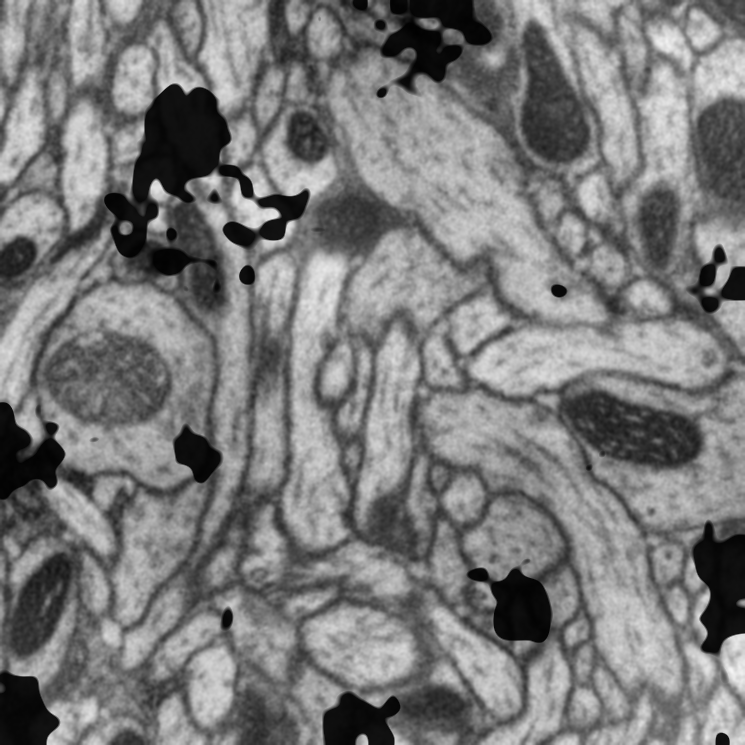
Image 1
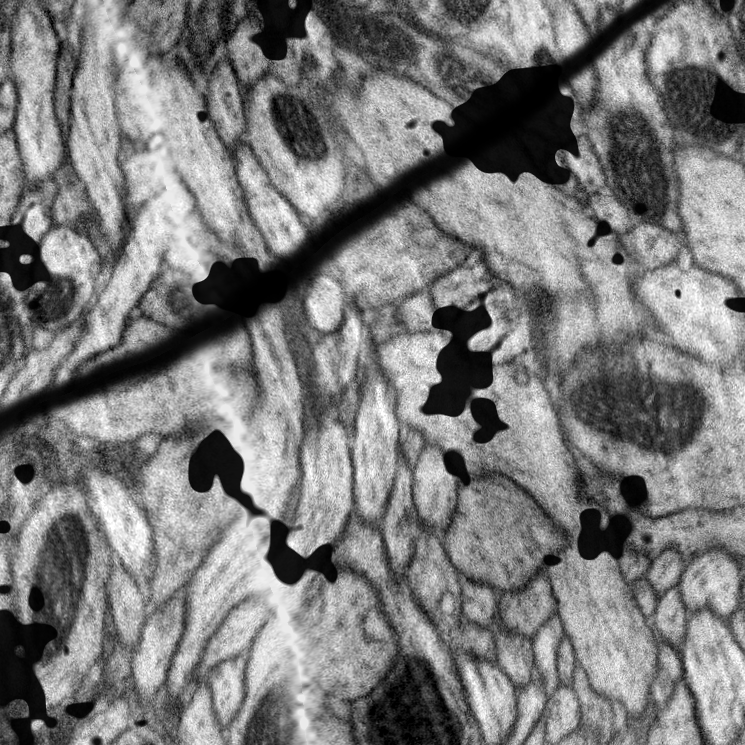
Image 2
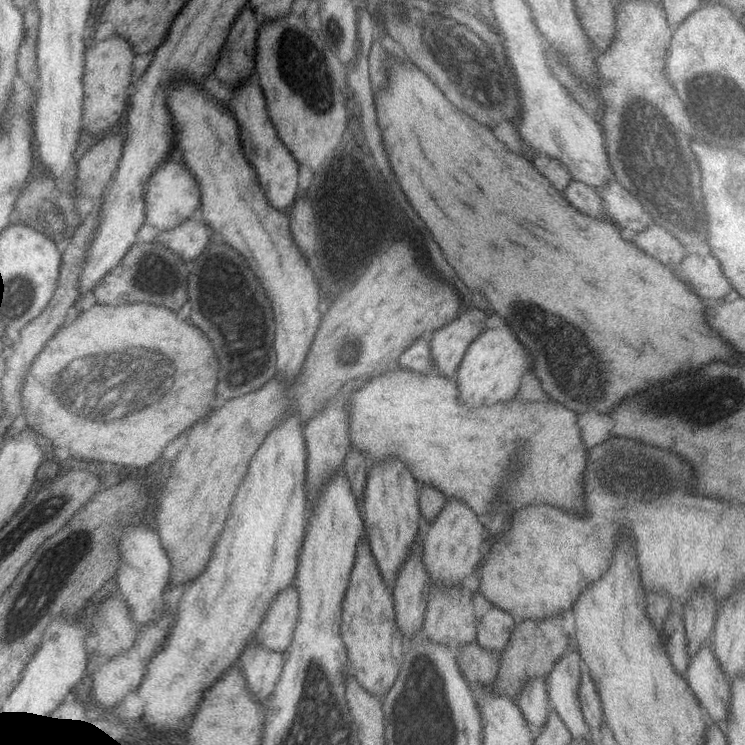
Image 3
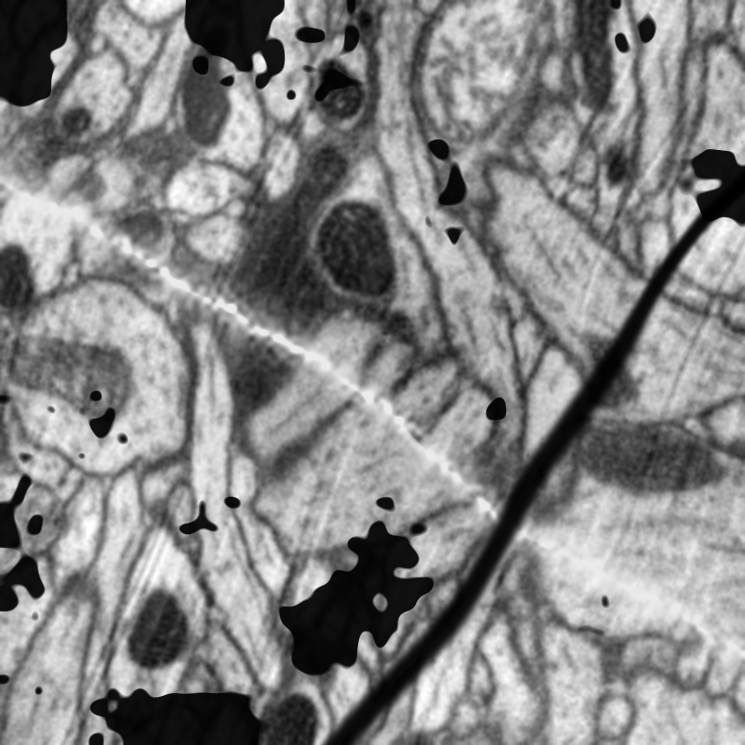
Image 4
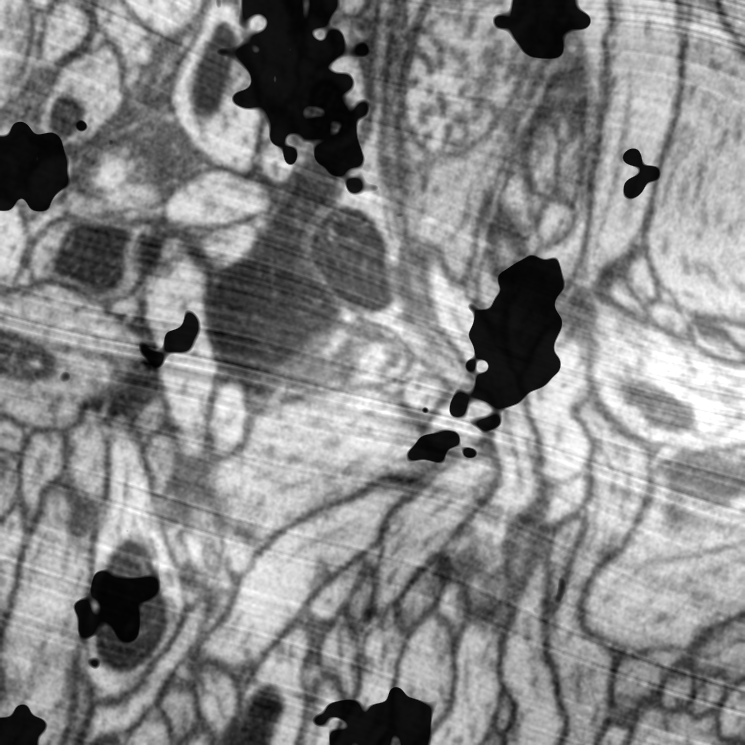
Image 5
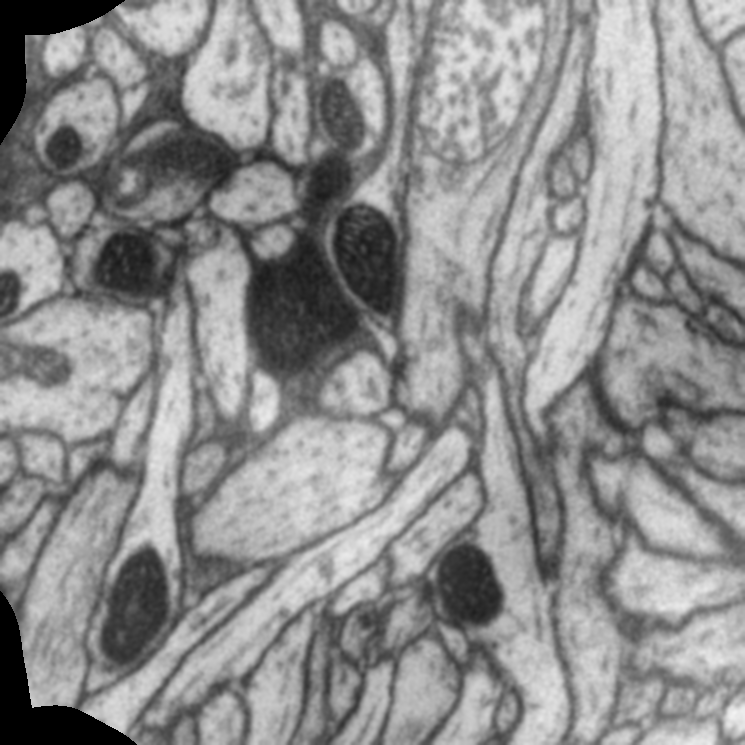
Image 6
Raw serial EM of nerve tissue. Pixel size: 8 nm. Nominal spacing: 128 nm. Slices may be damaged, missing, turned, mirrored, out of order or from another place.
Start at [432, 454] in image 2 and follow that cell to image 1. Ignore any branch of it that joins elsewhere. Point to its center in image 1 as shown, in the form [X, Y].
[464, 499]

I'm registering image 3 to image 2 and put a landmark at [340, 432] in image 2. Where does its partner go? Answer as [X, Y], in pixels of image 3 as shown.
[344, 460]

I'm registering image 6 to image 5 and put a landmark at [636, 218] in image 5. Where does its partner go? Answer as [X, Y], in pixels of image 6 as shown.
[644, 187]

